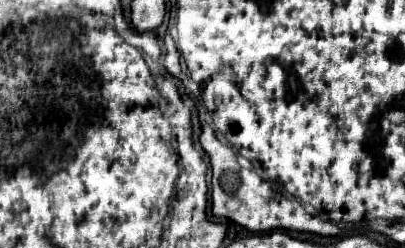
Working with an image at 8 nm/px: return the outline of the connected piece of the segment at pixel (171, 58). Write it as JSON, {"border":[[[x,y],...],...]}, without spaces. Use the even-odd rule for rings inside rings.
{"border":[[[172,45],[172,47],[174,47],[174,49],[166,49],[164,67],[166,67],[166,71],[168,71],[172,77],[184,79],[184,73],[182,73],[182,67],[180,67],[180,53],[178,53],[176,45]]]}

